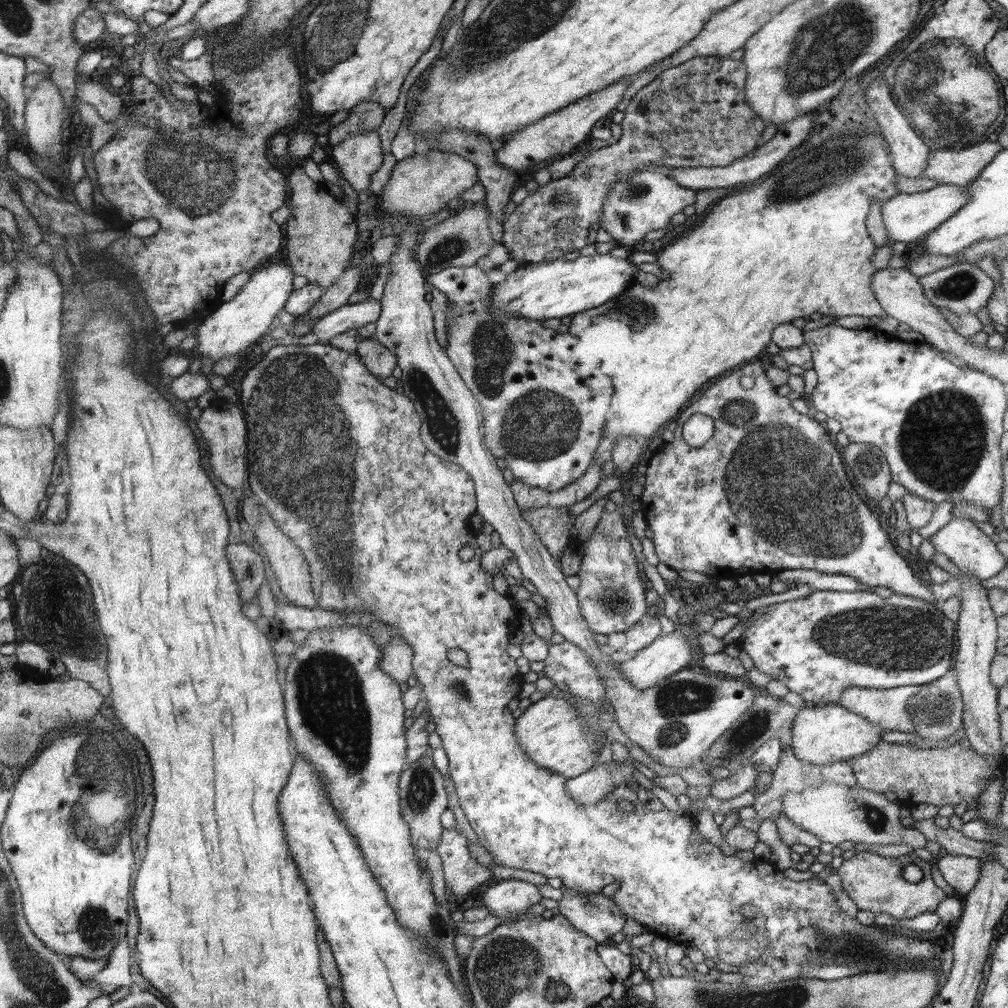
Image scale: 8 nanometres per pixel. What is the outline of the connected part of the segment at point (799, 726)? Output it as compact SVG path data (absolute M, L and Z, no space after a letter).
M806 704L806 708L798 711L793 718L790 732L791 749L802 761L810 764L832 764L842 760L854 759L871 751L880 741L880 733L887 728L870 724L863 716L858 716L842 704L826 704L814 707Z

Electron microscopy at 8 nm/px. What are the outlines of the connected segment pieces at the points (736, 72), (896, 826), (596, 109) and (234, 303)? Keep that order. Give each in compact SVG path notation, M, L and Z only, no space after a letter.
M698 56L662 72L656 80L639 90L623 112L625 115L621 123L623 131L620 140L611 141L607 147L588 152L568 176L552 179L539 186L534 194L517 204L514 212L503 222L501 244L510 250L510 260L517 262L520 267L528 263L550 263L563 259L568 252L596 244L596 240L600 240L600 232L604 232L602 216L607 194L617 180L624 180L635 174L639 167L720 167L750 155L762 138L764 119L747 103L744 94L747 83L747 65L743 60L735 60L729 56Z
M822 783L804 789L802 793L786 793L782 799L782 814L801 830L817 836L822 843L836 847L848 841L862 845L907 844L915 851L926 848L927 837L917 829L905 828L899 818L902 804L890 802L884 794L858 786L846 787L836 783Z
M630 76L615 82L603 90L597 90L590 93L588 97L584 97L580 101L576 101L572 105L553 112L537 120L536 123L529 124L523 130L516 131L508 139L496 147L496 160L506 168L514 168L514 170L524 170L524 166L534 166L534 162L542 162L548 158L556 158L560 154L566 154L568 150L574 150L580 142L586 140L586 136L590 134L590 130L607 115L615 112L616 106L622 101L626 89L632 84Z
M272 263L268 268L251 273L249 282L234 299L224 301L224 304L203 319L202 323L196 322L195 350L201 357L210 358L213 363L246 350L262 334L266 335L266 330L270 328L276 314L287 306L286 300L292 295L292 279L295 275L294 268L285 263Z

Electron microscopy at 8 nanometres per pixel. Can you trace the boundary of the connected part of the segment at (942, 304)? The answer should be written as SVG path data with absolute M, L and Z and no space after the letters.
M961 263L941 268L935 272L919 278L919 283L923 285L924 295L932 305L938 309L950 309L956 315L968 315L978 313L980 308L987 305L995 287L994 280L986 275L976 263Z

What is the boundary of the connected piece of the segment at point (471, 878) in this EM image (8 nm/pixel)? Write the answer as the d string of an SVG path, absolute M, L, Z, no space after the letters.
M444 829L436 847L438 856L442 859L446 888L451 888L451 892L463 897L468 896L470 890L474 890L493 876L488 867L476 864L470 858L466 844L469 844L469 841L460 831Z

